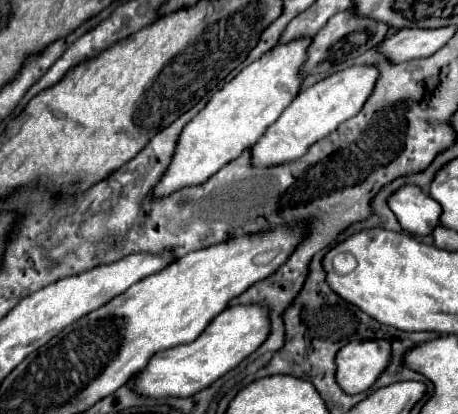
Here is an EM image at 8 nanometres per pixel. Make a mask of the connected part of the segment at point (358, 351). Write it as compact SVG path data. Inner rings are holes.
M387 339L351 341L337 357L339 387L349 395L367 391L389 367L391 357L393 351Z

